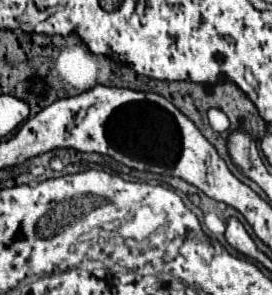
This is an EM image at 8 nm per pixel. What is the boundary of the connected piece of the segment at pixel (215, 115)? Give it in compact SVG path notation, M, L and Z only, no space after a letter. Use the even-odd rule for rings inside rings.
M211 108L207 112L207 117L214 131L226 131L226 129L230 127L230 121L228 121L228 117L226 117L226 113L222 113L220 109Z

